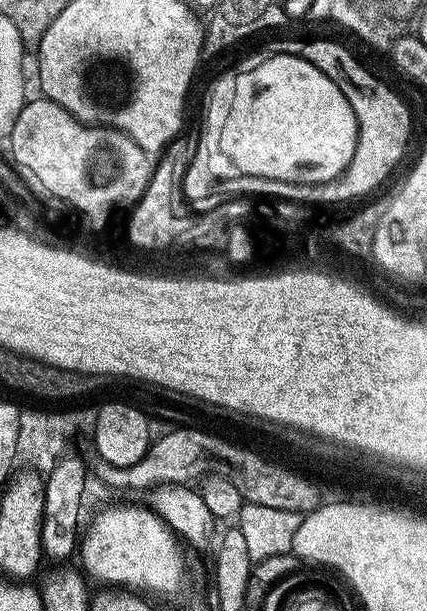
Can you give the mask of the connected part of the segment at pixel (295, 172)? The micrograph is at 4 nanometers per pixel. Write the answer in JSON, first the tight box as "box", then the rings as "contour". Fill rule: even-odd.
{"box":[226,55,358,183],"contour":[[[275,55],[264,58],[264,66],[258,71],[250,71],[248,77],[244,77],[242,83],[238,83],[238,99],[234,99],[234,115],[230,115],[230,123],[226,123],[226,151],[234,155],[234,163],[238,167],[246,167],[246,175],[254,175],[258,179],[279,179],[285,183],[323,183],[332,181],[352,161],[352,153],[356,153],[356,141],[358,140],[358,122],[356,113],[352,113],[352,105],[344,97],[344,93],[316,65],[312,65],[301,55]]]}

